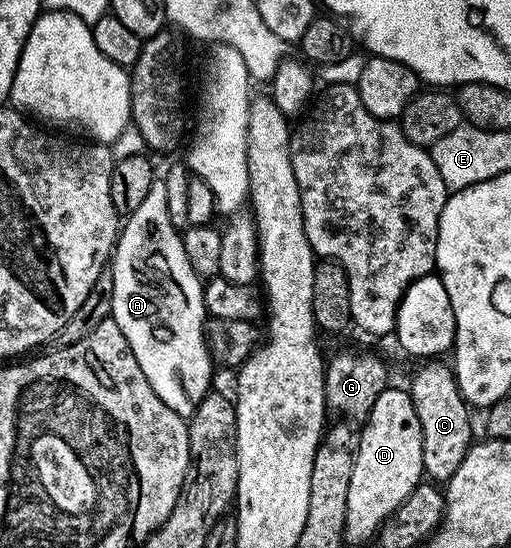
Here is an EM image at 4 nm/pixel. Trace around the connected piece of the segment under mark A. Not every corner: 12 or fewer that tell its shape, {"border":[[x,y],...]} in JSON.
{"border":[[156,180],[109,263],[110,318],[184,420],[212,389],[204,279]]}

